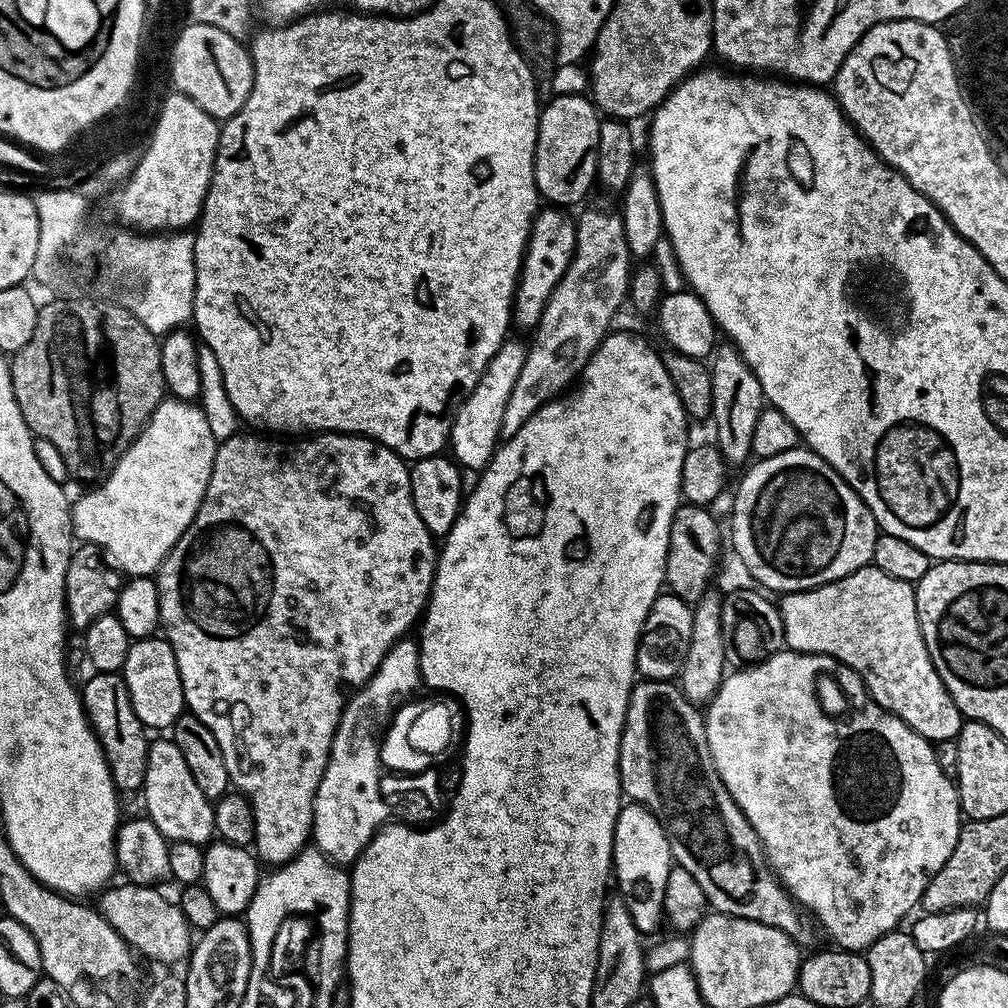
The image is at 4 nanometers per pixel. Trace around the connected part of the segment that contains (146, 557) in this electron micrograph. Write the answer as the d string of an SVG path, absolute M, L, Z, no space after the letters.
M175 398L161 400L134 443L120 455L111 474L99 481L93 492L71 505L75 539L95 544L125 577L152 576L196 516L210 482L217 447L218 441L210 434L210 425L199 403Z

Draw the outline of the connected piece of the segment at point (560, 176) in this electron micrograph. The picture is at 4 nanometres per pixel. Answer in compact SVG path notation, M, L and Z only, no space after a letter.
M587 95L552 97L540 109L536 135L536 189L552 206L576 204L596 180L596 147L601 113Z

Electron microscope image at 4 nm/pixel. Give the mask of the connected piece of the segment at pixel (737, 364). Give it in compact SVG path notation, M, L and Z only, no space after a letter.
M731 342L717 343L710 360L710 369L713 384L710 420L716 423L714 443L724 455L725 464L735 466L735 464L745 463L744 465L747 465L752 456L754 430L758 426L758 418L764 413L766 407L762 382L758 382L754 370L750 370L742 354Z

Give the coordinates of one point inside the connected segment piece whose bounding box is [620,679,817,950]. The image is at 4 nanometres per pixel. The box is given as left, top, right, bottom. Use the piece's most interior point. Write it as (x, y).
(665, 763)

